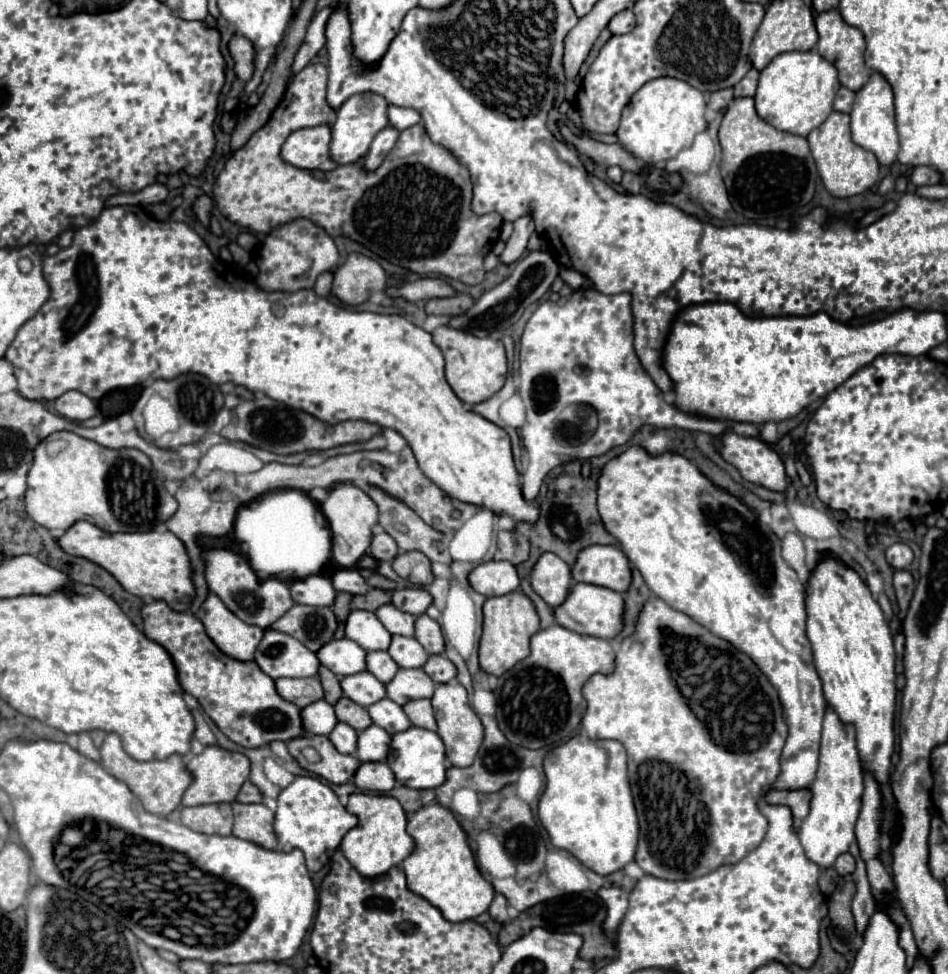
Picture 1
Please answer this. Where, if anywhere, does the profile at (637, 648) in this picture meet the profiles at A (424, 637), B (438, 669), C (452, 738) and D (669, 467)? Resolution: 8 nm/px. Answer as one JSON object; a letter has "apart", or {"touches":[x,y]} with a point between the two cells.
{"A":"apart","B":"apart","C":"apart","D":{"touches":[756,667]}}

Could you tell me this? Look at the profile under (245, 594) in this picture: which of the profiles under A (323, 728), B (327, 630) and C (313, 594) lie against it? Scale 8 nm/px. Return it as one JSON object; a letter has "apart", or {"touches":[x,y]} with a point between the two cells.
{"A":"apart","B":{"touches":[282,616]},"C":{"touches":[290,593]}}

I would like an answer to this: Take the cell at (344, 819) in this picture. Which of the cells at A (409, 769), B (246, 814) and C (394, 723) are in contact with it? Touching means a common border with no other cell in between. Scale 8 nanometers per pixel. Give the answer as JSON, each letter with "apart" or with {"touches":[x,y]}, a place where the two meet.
{"A":"apart","B":{"touches":[273,826]},"C":"apart"}

